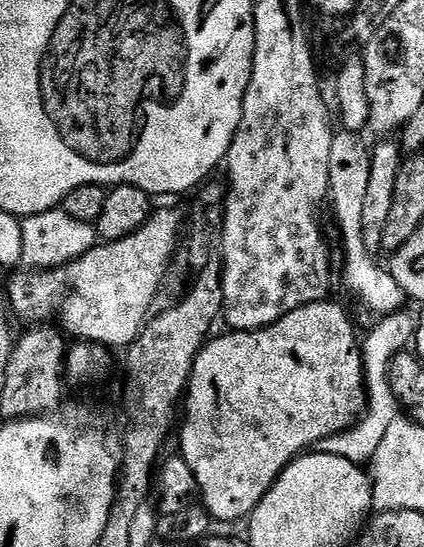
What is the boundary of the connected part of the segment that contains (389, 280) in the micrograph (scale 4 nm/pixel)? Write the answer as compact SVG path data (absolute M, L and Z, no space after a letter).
M341 129L331 141L331 169L329 170L329 198L333 203L333 215L341 226L345 238L345 283L374 311L374 316L393 315L406 306L407 297L399 289L399 281L384 266L373 260L374 256L363 241L363 204L367 193L367 181L371 177L373 152L365 144L364 134L353 129Z

